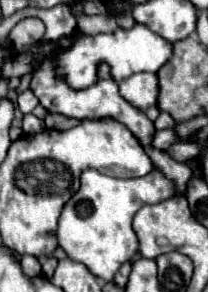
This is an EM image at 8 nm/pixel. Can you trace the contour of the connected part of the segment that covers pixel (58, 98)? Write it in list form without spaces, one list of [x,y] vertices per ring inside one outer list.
[[[52,54],[52,58],[46,58],[38,70],[32,76],[30,82],[30,90],[36,94],[36,98],[40,100],[40,104],[44,104],[44,108],[48,112],[58,112],[70,118],[78,118],[78,120],[86,120],[86,118],[114,118],[118,122],[122,122],[144,146],[148,146],[152,142],[152,136],[156,132],[154,124],[146,118],[146,114],[138,108],[134,108],[128,100],[124,100],[118,92],[118,82],[112,78],[110,74],[110,66],[108,64],[100,64],[98,66],[98,80],[84,88],[84,90],[72,90],[72,86],[68,86],[68,82],[64,82],[62,78],[56,78],[56,62],[54,62],[56,54]]]

